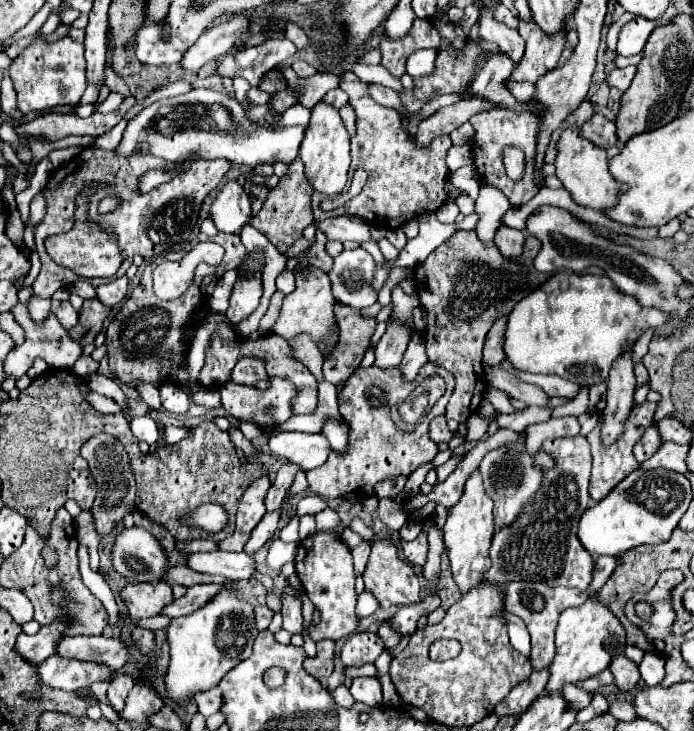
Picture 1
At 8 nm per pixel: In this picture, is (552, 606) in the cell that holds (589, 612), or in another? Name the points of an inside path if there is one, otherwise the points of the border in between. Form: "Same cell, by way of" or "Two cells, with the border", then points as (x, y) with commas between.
Two cells, with the border (548, 668), (555, 657), (555, 630), (560, 615), (566, 609), (579, 607), (580, 605), (586, 603), (586, 601), (590, 598), (591, 594)

